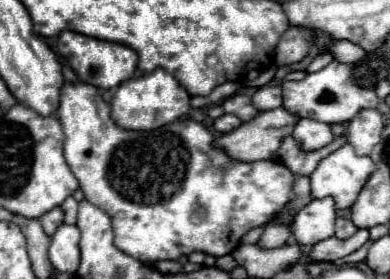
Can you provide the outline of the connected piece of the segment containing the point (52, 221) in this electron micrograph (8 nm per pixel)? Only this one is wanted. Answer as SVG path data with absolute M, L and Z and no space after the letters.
M54 207L52 211L44 213L38 221L42 223L42 227L44 227L44 231L46 231L48 235L54 235L54 231L56 231L56 229L62 225L62 221L64 221L64 213L62 213L60 207Z

